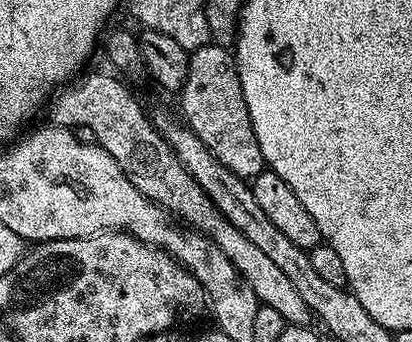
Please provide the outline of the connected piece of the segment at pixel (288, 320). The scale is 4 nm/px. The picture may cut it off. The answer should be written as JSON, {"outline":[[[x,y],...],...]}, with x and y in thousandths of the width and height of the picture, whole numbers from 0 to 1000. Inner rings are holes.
{"outline":[[[214,213],[160,246],[126,287],[117,310],[119,330],[129,339],[121,342],[126,363],[221,371],[233,418],[269,447],[306,506],[308,523],[357,582],[391,599],[403,623],[417,626],[432,649],[515,696],[532,731],[551,746],[595,810],[631,889],[667,898],[667,909],[687,921],[694,950],[750,950],[755,918],[726,851],[716,851],[714,833],[697,819],[697,804],[687,804],[687,792],[677,792],[677,778],[665,763],[648,757],[648,746],[638,746],[638,734],[629,734],[629,722],[619,722],[619,711],[609,711],[609,699],[600,699],[600,687],[590,687],[580,664],[563,658],[529,617],[522,594],[493,558],[493,547],[483,547],[483,535],[464,518],[454,488],[434,477],[405,406],[386,395],[386,383],[371,368],[369,339],[357,319],[352,330],[350,313],[333,298],[330,278],[311,260],[316,251],[282,222],[274,228],[255,213]]]}

